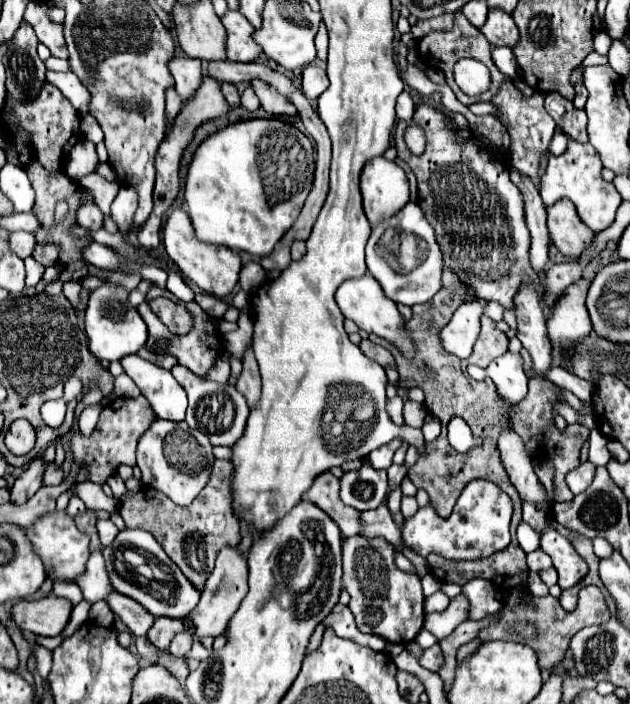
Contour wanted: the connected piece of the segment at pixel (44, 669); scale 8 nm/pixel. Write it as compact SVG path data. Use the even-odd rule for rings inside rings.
M40 645L32 647L32 653L34 653L36 659L38 659L38 671L40 671L40 675L46 679L48 673L50 673L50 667L52 667L52 653L50 653L48 649L40 647Z

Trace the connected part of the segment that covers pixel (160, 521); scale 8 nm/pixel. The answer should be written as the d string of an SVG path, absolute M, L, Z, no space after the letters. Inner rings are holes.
M214 461L212 477L202 493L188 507L174 507L174 503L160 491L144 487L138 493L128 493L120 499L120 515L128 529L144 529L156 537L156 541L166 549L168 557L182 569L186 579L198 589L204 589L206 579L214 569L214 559L222 545L228 543L228 523L230 523L230 545L234 537L240 537L238 519L232 511L232 461Z

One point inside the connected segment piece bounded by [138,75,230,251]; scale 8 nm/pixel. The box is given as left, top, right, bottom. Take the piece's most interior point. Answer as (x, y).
(209, 103)

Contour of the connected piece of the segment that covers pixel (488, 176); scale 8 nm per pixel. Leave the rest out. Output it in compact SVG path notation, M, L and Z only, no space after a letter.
M420 103L412 123L424 129L424 153L412 155L408 151L404 143L406 121L396 125L396 149L398 157L408 163L418 179L418 205L436 231L444 265L450 265L462 283L472 285L478 297L498 301L506 309L514 307L514 297L526 279L534 281L536 293L542 299L542 273L534 273L528 259L530 233L524 223L522 195L510 181L504 163L486 147L454 135L450 129L452 119L434 105Z

